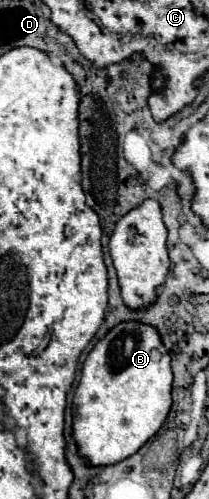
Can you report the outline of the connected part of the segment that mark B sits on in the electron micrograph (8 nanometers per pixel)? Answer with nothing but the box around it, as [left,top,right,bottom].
[72,323,173,465]

